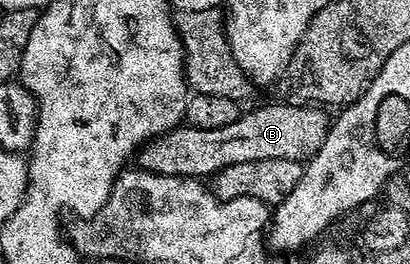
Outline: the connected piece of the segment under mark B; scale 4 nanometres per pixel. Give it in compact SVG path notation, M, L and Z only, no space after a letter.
M263 105L260 109L251 109L248 113L240 112L233 123L228 123L225 127L218 127L212 130L199 130L193 125L186 123L180 124L178 127L171 129L167 133L160 133L154 139L147 142L137 154L138 168L149 171L150 173L160 173L166 177L193 177L196 179L211 179L215 174L220 173L225 167L233 167L233 163L249 163L250 161L264 161L265 159L293 159L300 163L306 162L321 147L321 143L325 143L327 131L329 128L329 117L326 117L319 109L314 109L311 105Z

